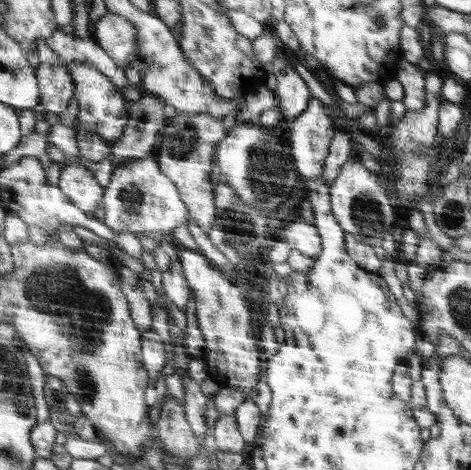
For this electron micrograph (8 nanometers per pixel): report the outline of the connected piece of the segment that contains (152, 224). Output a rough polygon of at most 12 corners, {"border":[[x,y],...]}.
{"border":[[151,154],[114,168],[101,208],[117,233],[170,234],[189,215]]}

